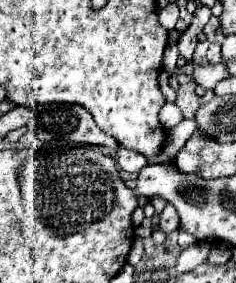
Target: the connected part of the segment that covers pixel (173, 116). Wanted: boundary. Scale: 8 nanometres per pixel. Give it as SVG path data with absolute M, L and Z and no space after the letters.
M166 103L164 109L160 111L160 121L162 121L162 125L164 125L166 129L172 129L172 127L178 125L180 121L184 121L184 115L182 115L182 111L178 109L176 103Z

